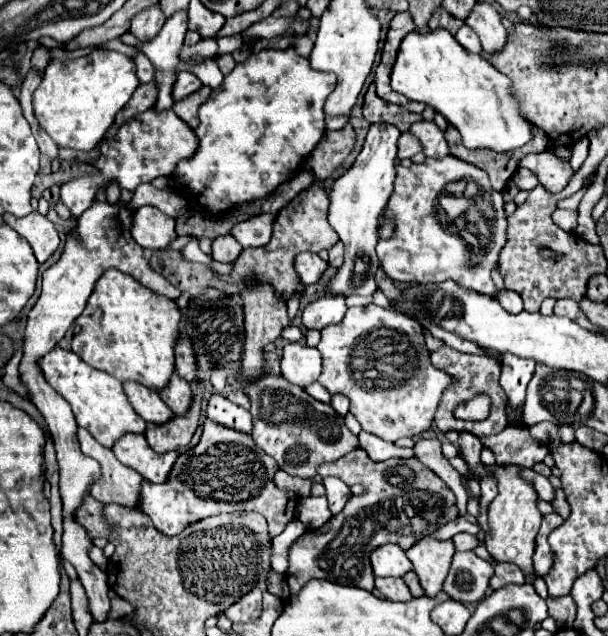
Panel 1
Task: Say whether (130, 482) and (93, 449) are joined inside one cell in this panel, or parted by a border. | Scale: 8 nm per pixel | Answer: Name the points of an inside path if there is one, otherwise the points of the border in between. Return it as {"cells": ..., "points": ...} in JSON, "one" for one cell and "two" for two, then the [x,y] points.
{"cells":"one","points":[[113,463]]}

